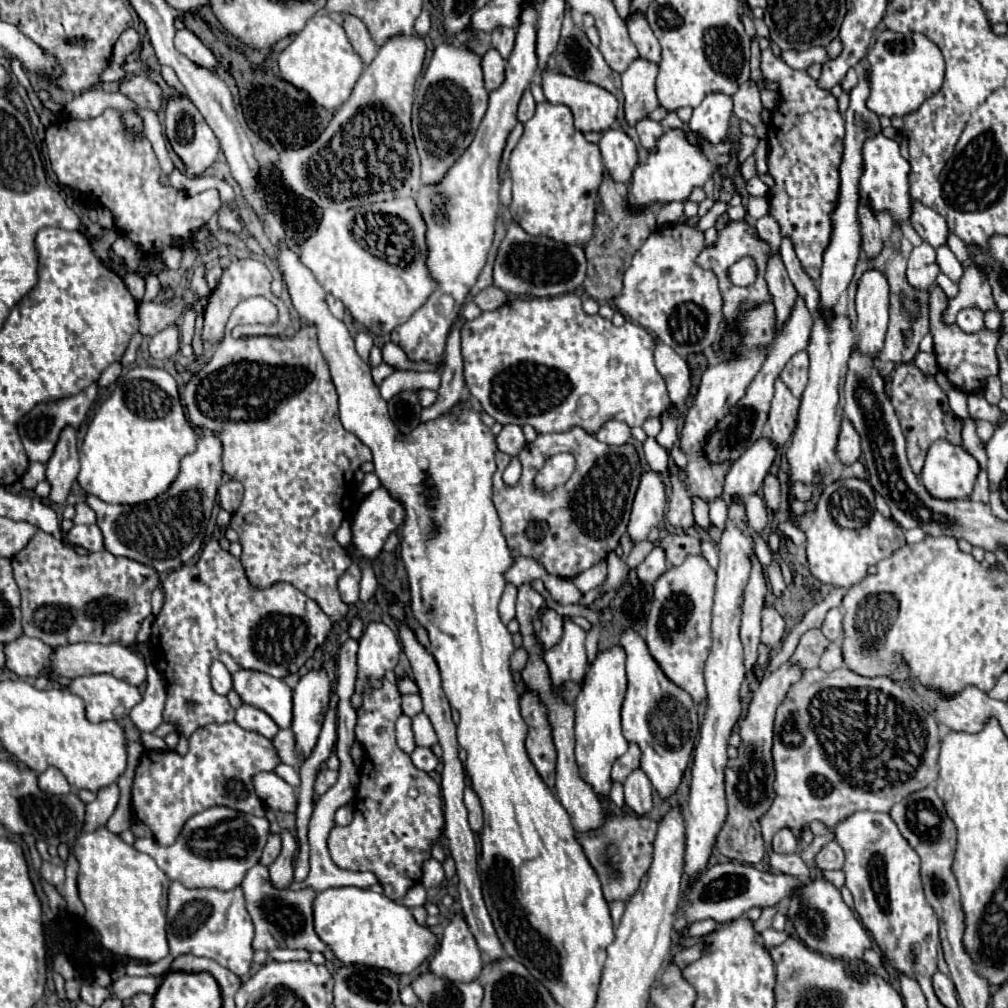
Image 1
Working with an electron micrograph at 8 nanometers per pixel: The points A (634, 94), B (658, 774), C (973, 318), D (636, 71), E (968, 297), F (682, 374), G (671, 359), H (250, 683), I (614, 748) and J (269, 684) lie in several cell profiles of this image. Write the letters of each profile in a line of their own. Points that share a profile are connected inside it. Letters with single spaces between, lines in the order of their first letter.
A D
B
C
E
F G
H J
I

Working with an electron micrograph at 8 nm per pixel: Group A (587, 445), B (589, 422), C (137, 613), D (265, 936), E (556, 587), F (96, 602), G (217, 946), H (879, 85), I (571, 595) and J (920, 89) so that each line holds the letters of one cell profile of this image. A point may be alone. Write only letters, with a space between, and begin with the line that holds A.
A
B
C F
D
E I
G
H J

